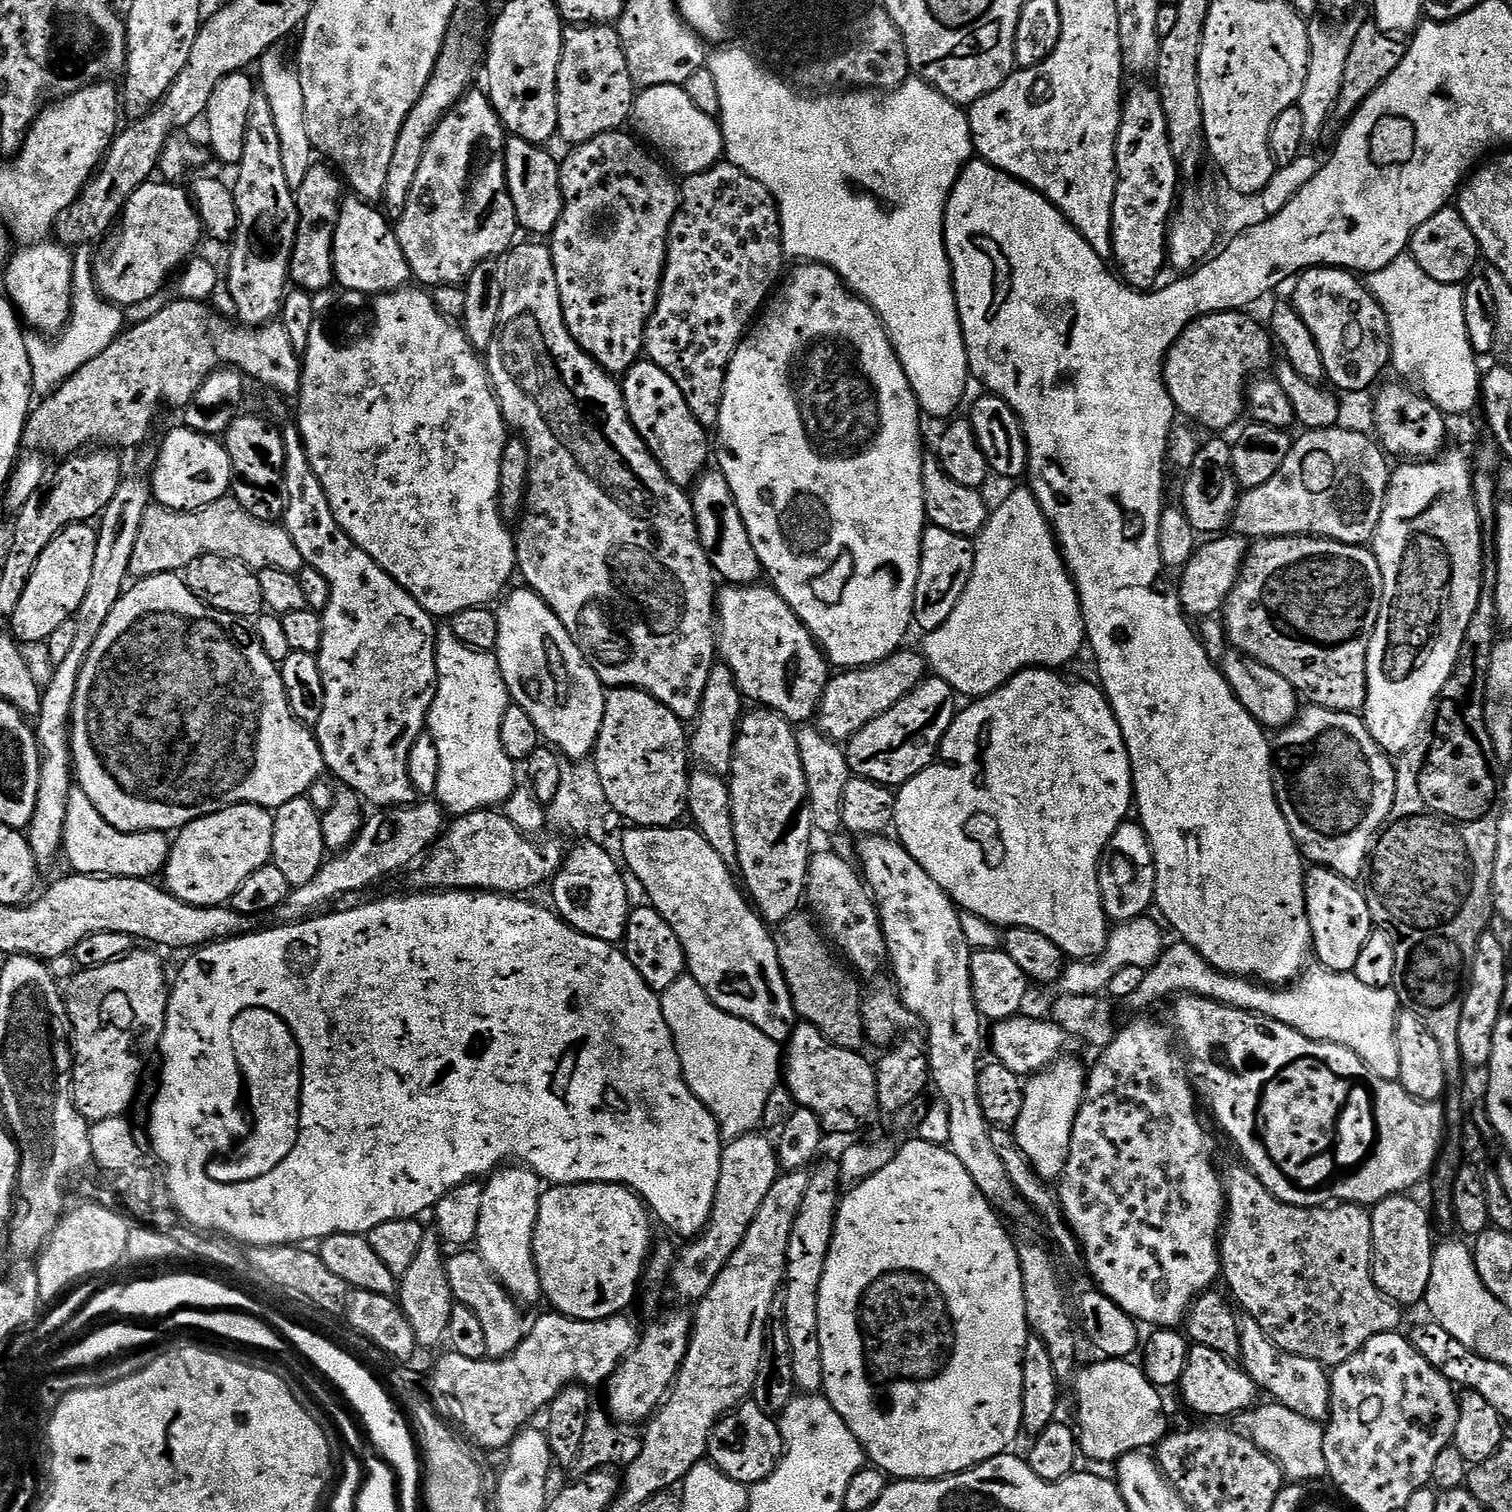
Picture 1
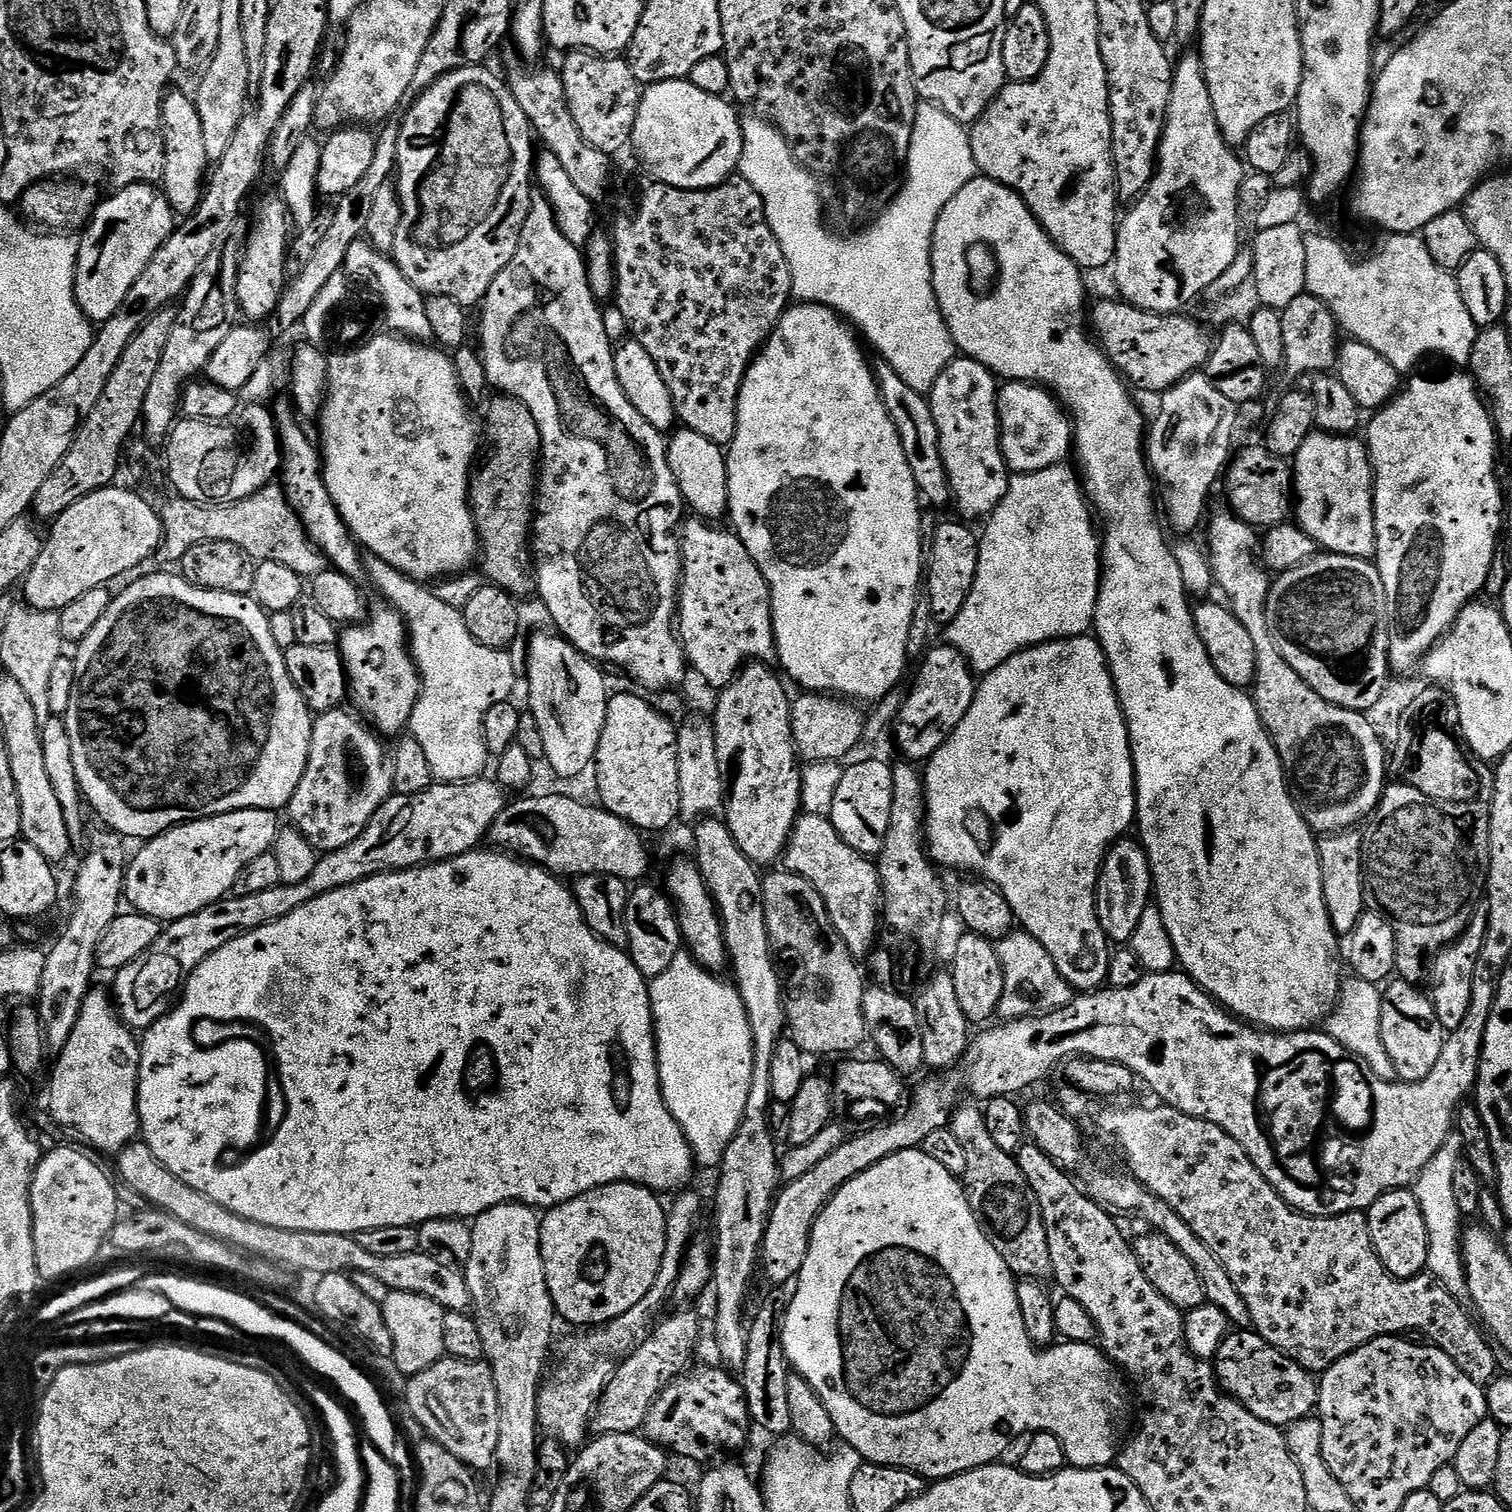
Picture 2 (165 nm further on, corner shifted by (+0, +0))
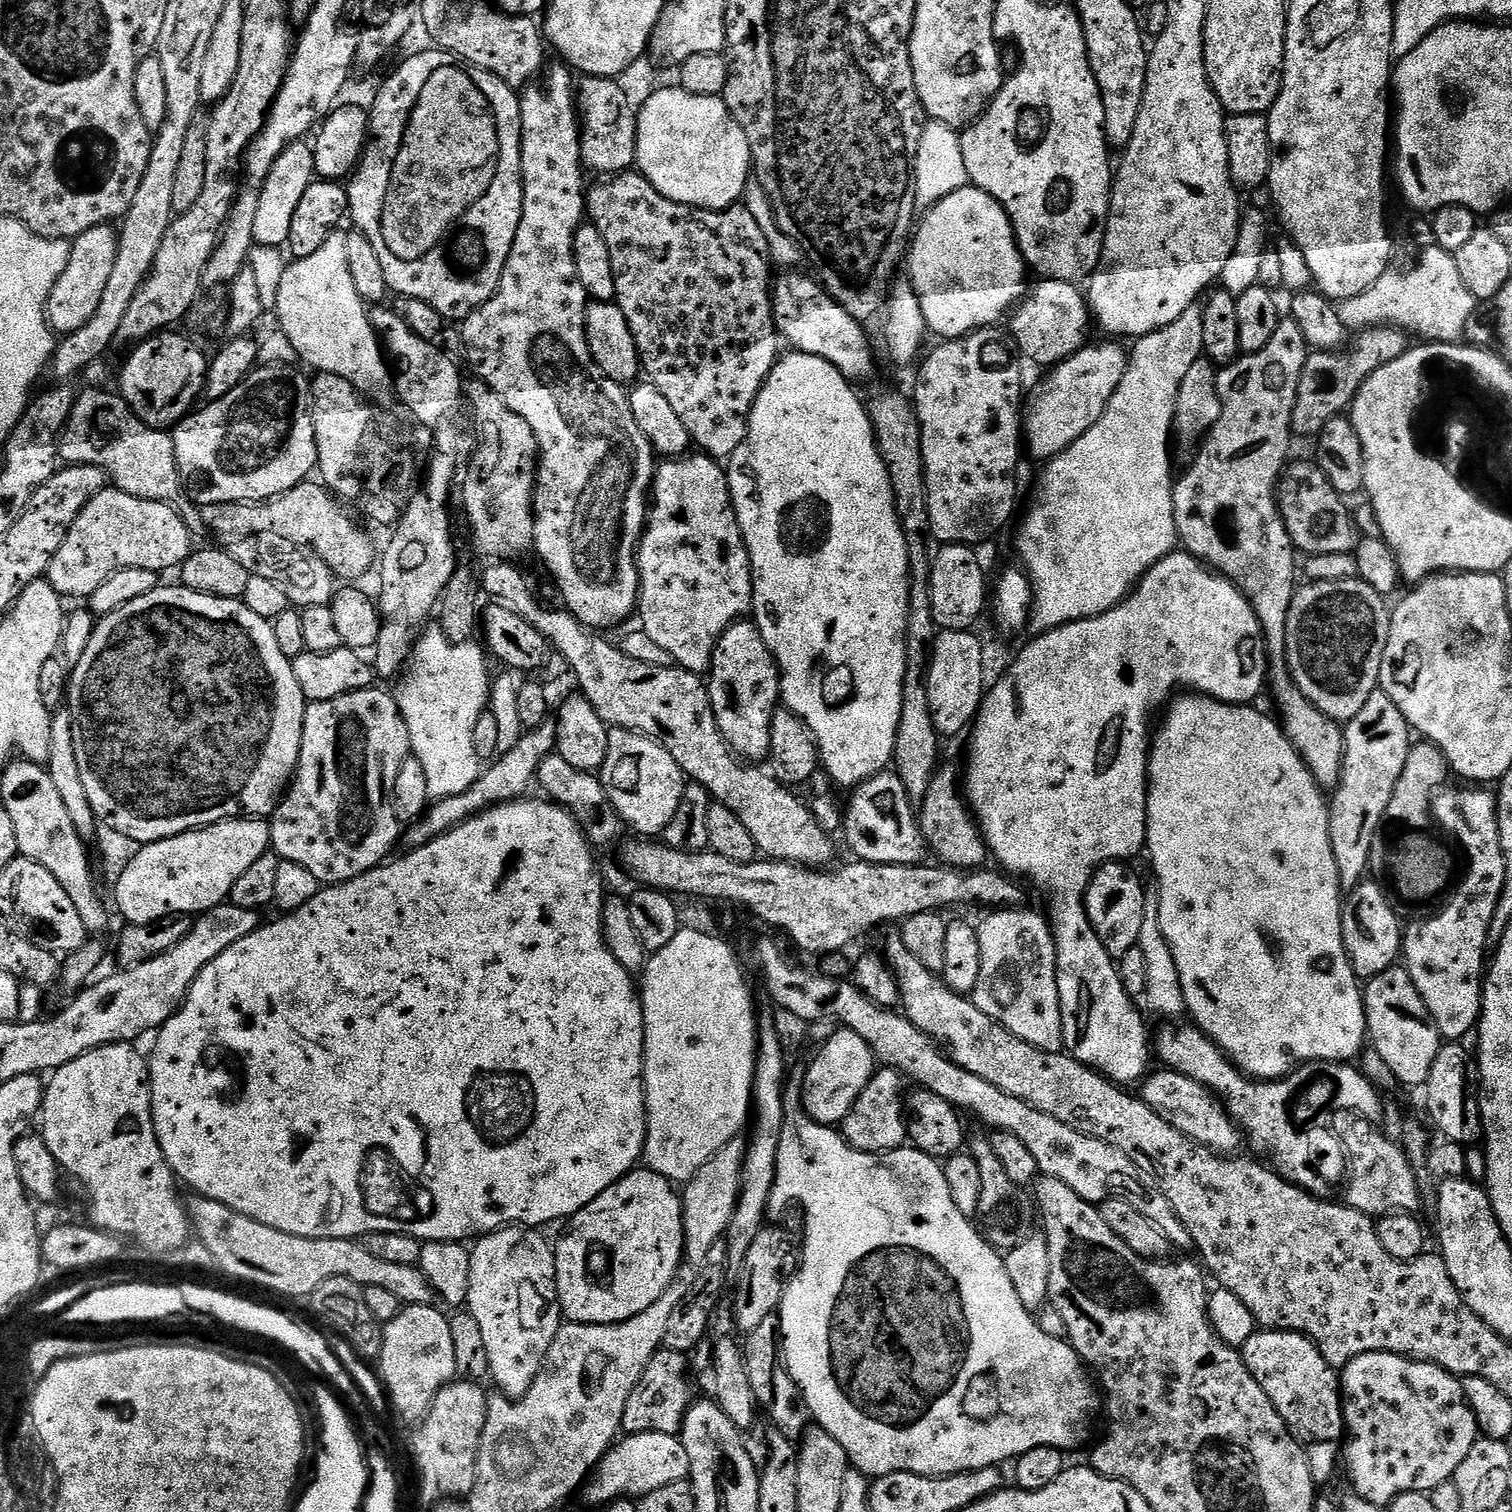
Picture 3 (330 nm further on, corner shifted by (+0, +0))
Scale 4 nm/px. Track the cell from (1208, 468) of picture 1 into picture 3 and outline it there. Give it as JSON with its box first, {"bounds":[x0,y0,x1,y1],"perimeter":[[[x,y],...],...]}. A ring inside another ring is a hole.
{"bounds":[1278,459,1362,557],"perimeter":[[[1293,459],[1285,467],[1278,485],[1278,503],[1280,517],[1290,534],[1297,553],[1305,557],[1318,554],[1355,553],[1357,544],[1362,539],[1356,533],[1356,524],[1348,513],[1345,497],[1330,486],[1330,480],[1319,464],[1308,460]]]}

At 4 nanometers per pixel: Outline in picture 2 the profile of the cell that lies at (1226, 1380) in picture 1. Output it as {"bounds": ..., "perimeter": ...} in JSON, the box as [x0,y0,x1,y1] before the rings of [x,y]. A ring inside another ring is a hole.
{"bounds":[1214,1330,1318,1426],"perimeter":[[[1232,1330],[1228,1337],[1222,1342],[1214,1361],[1214,1371],[1216,1383],[1232,1399],[1236,1400],[1254,1418],[1265,1420],[1267,1424],[1277,1426],[1289,1426],[1296,1420],[1311,1417],[1318,1408],[1318,1380],[1313,1373],[1307,1372],[1298,1362],[1294,1362],[1287,1354],[1278,1351],[1274,1346],[1270,1346],[1264,1341],[1255,1330]]]}

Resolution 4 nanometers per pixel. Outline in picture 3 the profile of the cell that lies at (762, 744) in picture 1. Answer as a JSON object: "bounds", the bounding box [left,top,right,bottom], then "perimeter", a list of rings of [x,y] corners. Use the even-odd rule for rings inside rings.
{"bounds":[706,619,781,762],"perimeter":[[[751,619],[737,620],[716,643],[712,667],[706,676],[710,702],[720,733],[737,757],[760,762],[772,751],[770,726],[772,715],[781,703],[780,665],[769,641]]]}

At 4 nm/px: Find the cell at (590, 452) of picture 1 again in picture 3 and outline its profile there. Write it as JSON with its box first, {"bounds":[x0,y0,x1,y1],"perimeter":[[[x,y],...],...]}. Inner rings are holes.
{"bounds":[464,66,658,630],"perimeter":[[[559,66],[552,72],[552,80],[545,82],[541,88],[528,86],[523,89],[520,101],[520,149],[524,159],[524,214],[518,228],[516,241],[512,247],[510,258],[506,262],[506,270],[502,274],[500,289],[485,302],[481,308],[475,308],[469,316],[464,317],[464,348],[468,351],[468,360],[477,377],[489,384],[499,393],[506,404],[526,422],[530,422],[530,430],[534,430],[536,440],[540,444],[540,458],[536,473],[536,495],[532,501],[532,511],[536,513],[534,522],[534,552],[540,555],[542,563],[548,567],[550,575],[556,579],[560,592],[564,595],[563,607],[571,612],[581,624],[593,630],[612,628],[620,624],[628,615],[635,613],[640,598],[640,571],[636,565],[636,554],[640,547],[640,538],[648,523],[650,511],[650,493],[656,479],[658,456],[652,444],[634,422],[634,414],[628,405],[628,398],[617,381],[609,380],[604,371],[596,365],[592,351],[588,345],[586,317],[590,297],[578,278],[576,265],[576,231],[586,220],[586,183],[584,184],[584,159],[580,149],[581,125],[578,123],[578,100],[574,95],[573,73],[567,67]]]}

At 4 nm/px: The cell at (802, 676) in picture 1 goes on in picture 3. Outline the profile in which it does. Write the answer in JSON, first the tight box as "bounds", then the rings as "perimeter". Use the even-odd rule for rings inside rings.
{"bounds":[636,454,753,674],"perimeter":[[[707,454],[692,455],[665,459],[656,469],[648,523],[636,554],[640,571],[638,617],[644,623],[649,642],[661,648],[669,661],[704,674],[712,667],[712,655],[724,631],[753,611],[752,563],[736,521],[736,511],[732,509],[727,471],[721,465],[719,468],[716,465],[719,463]]]}

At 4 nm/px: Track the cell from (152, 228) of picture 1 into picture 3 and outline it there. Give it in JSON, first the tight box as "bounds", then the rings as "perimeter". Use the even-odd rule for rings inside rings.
{"bounds":[46,226,118,334],"perimeter":[[[112,226],[91,228],[86,234],[77,236],[71,241],[71,246],[72,253],[68,259],[68,265],[66,270],[62,270],[50,294],[46,313],[49,325],[60,334],[82,330],[82,326],[86,326],[86,322],[94,318],[98,304],[102,302],[106,284],[110,282],[110,276],[116,265],[118,232]]]}

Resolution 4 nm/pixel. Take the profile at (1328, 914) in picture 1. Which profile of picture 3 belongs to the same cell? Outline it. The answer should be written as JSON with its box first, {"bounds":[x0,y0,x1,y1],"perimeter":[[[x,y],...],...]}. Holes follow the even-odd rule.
{"bounds":[1328,691,1414,890],"perimeter":[[[1376,691],[1370,694],[1370,698],[1366,698],[1366,706],[1362,706],[1362,710],[1358,710],[1358,714],[1354,714],[1352,720],[1347,721],[1344,728],[1344,757],[1342,758],[1342,770],[1340,771],[1340,782],[1336,785],[1330,796],[1330,807],[1328,809],[1328,821],[1330,822],[1330,846],[1334,850],[1334,862],[1338,866],[1338,878],[1340,879],[1341,889],[1351,890],[1359,886],[1365,879],[1364,871],[1368,868],[1368,859],[1372,856],[1372,843],[1376,840],[1376,831],[1380,828],[1384,816],[1389,815],[1388,803],[1390,798],[1394,798],[1394,786],[1398,786],[1398,778],[1402,778],[1402,766],[1406,766],[1406,758],[1414,743],[1413,737],[1410,735],[1410,729],[1406,718],[1402,714],[1402,710],[1398,710],[1398,706],[1394,706],[1394,702],[1390,702],[1390,698],[1385,692]]]}

